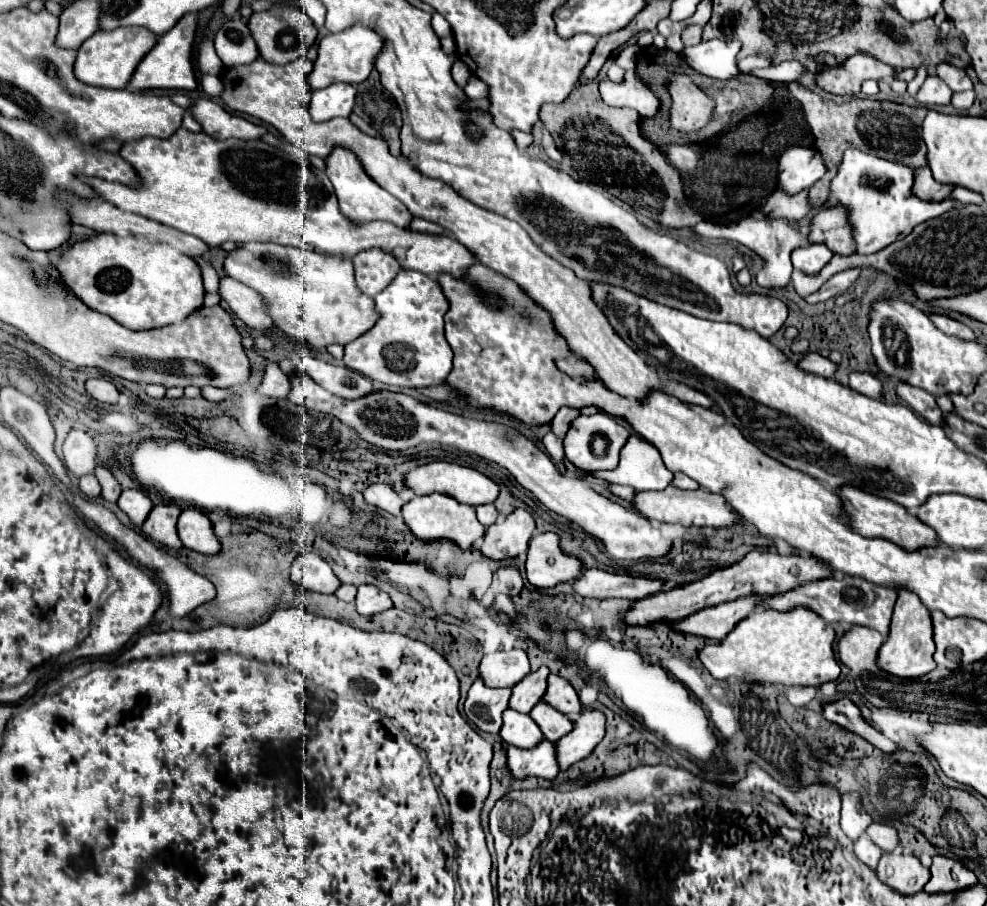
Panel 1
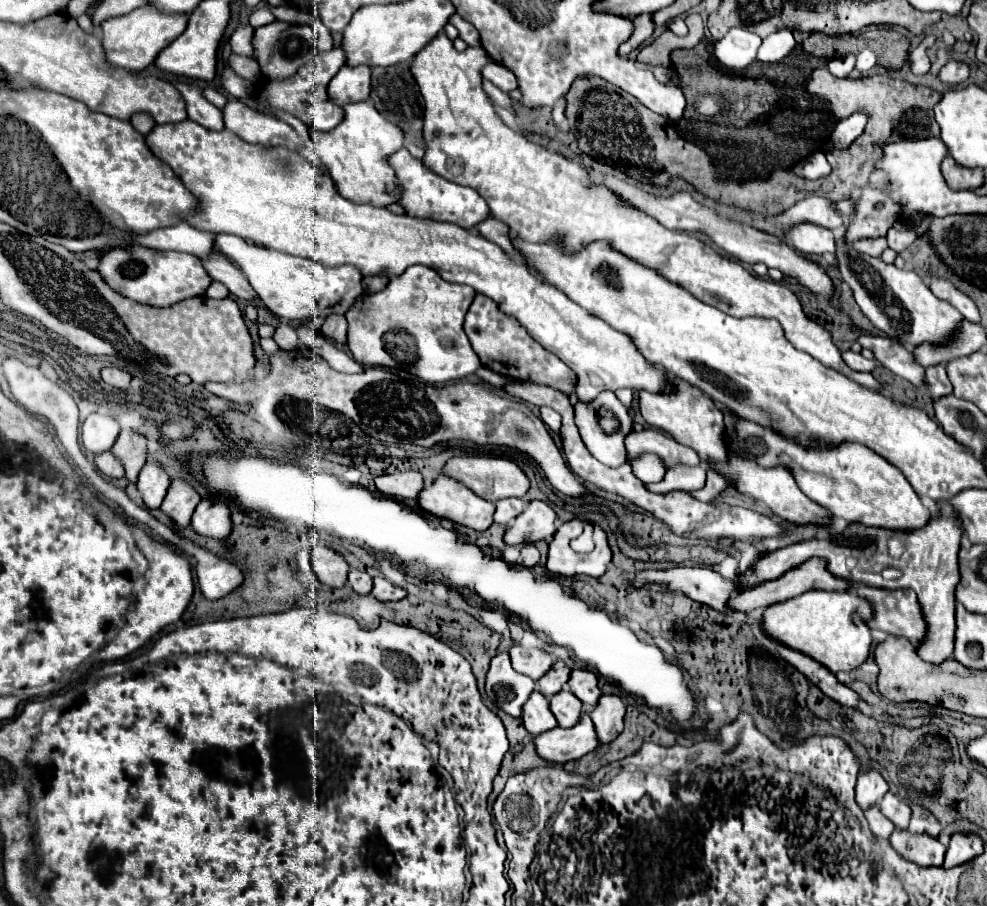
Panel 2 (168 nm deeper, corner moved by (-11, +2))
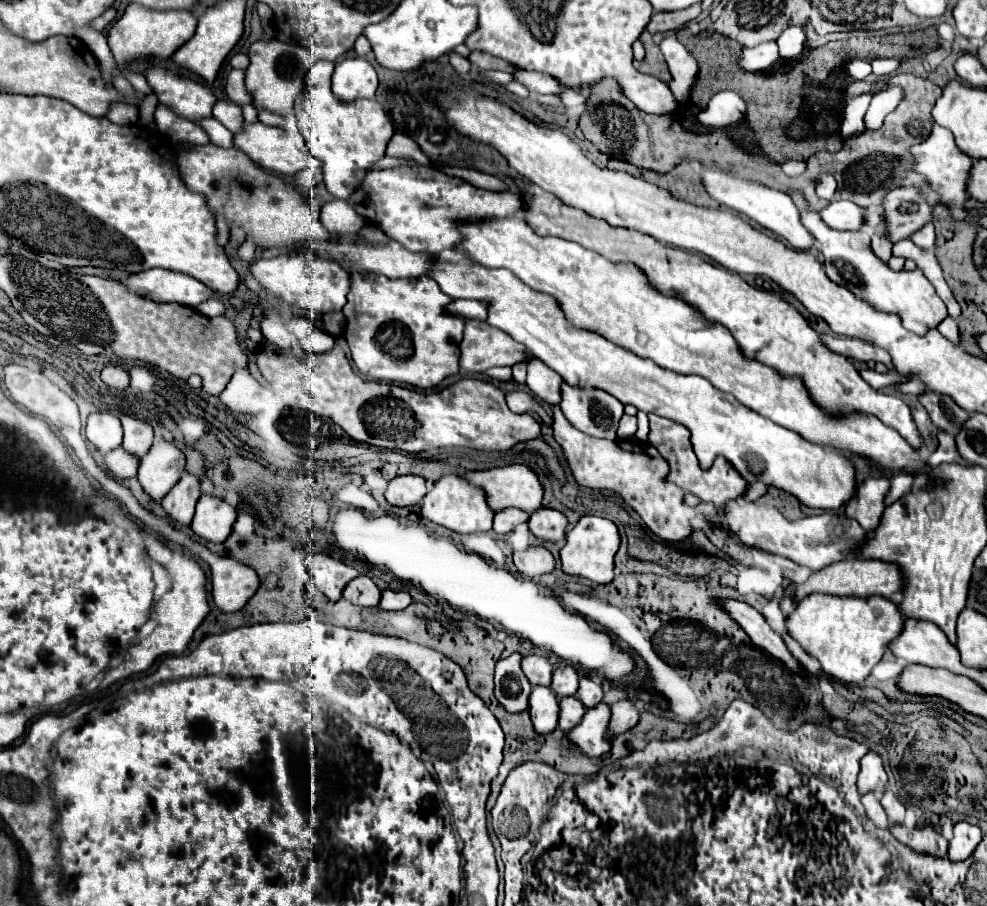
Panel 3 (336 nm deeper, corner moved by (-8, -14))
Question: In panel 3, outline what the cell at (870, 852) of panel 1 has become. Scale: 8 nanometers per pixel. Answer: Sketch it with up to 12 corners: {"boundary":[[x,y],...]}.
{"boundary":[[875,794],[861,798],[865,814],[877,828],[889,828]]}

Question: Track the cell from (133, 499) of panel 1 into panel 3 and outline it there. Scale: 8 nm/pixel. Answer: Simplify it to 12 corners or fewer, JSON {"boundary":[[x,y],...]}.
{"boundary":[[171,442],[153,446],[139,482],[153,502],[177,484],[185,456]]}

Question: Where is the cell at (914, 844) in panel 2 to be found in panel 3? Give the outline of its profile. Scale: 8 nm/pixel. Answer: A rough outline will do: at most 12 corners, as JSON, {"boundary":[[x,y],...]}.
{"boundary":[[891,824],[897,842],[917,854],[947,856],[947,840],[933,826]]}

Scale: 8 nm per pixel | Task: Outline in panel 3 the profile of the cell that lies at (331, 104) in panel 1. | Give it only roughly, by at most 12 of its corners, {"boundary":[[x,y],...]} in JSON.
{"boundary":[[365,58],[335,64],[331,90],[343,104],[373,98],[377,74]]}

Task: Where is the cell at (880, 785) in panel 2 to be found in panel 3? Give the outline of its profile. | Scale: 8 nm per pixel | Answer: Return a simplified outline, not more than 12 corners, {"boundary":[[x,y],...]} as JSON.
{"boundary":[[873,752],[861,760],[859,794],[881,796],[887,784],[881,758]]}

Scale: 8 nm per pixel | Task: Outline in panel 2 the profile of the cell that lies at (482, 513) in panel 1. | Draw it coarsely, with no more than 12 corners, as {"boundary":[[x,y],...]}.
{"boundary":[[522,498],[496,502],[494,522],[508,524],[524,510]]}

